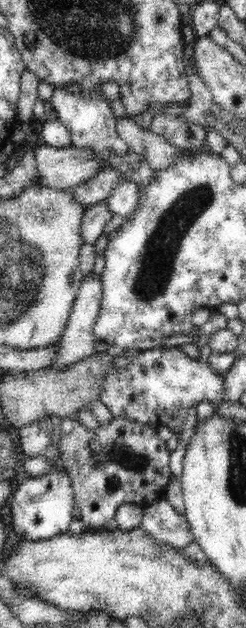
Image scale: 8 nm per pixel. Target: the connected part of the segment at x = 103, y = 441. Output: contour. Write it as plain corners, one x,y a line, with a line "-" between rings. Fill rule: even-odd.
66,417
62,422
62,437
58,442
60,458
56,462
49,462
44,455
20,455
20,474
26,478
40,478
52,470
63,469
71,480
75,506
80,508
80,519
84,522
82,533
113,525
118,507
124,503
132,503
141,507
152,504
158,498
164,497
166,486
172,480
170,469
171,452
168,451
166,441
160,439
158,428
149,424
122,418
112,418
107,424
100,423
97,428
89,430
78,421
78,418

